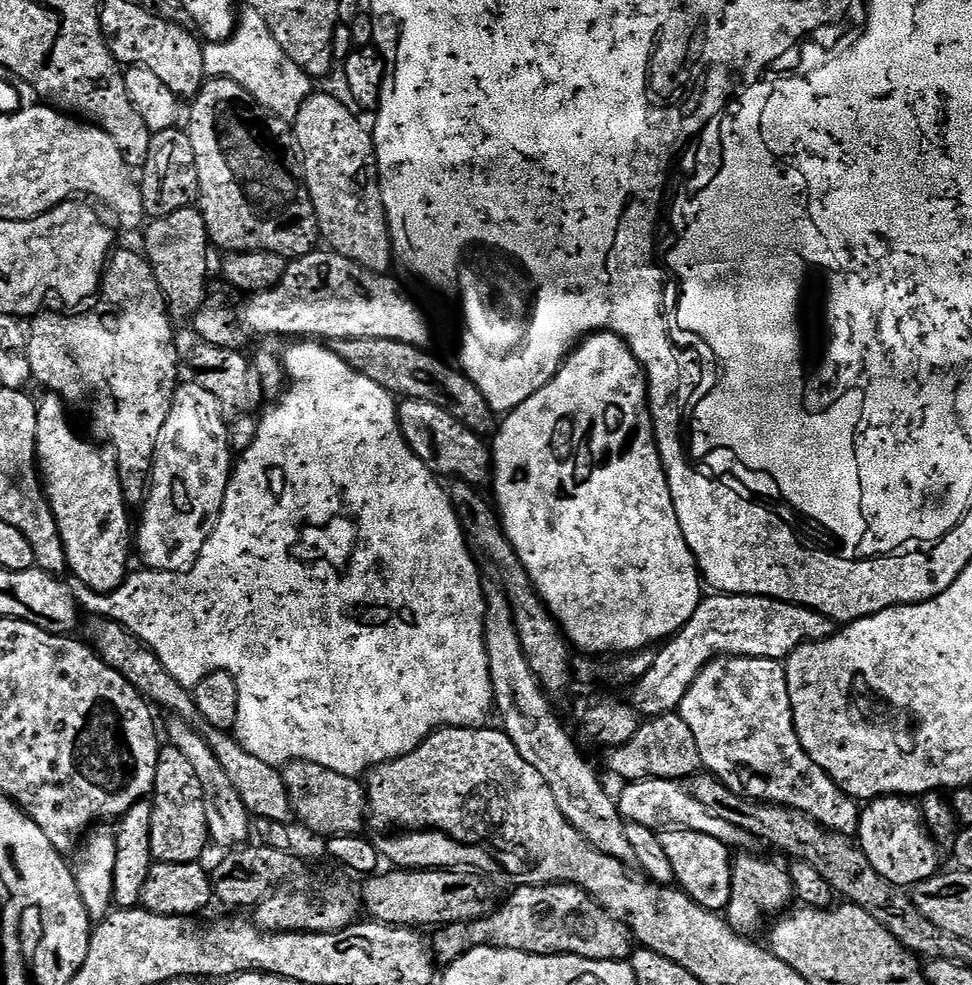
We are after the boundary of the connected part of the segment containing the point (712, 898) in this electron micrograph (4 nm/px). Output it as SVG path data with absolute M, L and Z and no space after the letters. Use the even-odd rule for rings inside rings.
M685 828L661 831L659 837L662 850L670 860L675 883L690 899L698 902L698 906L723 913L732 897L733 857L728 845L718 842L718 838L710 838L710 834L698 834Z

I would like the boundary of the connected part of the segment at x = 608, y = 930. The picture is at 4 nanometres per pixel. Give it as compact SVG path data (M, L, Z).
M521 884L511 890L508 901L505 904L503 901L491 915L466 924L437 927L436 937L430 940L435 959L447 966L471 948L481 946L529 952L535 956L581 956L587 960L624 962L631 957L634 937L628 927L581 888L573 884Z

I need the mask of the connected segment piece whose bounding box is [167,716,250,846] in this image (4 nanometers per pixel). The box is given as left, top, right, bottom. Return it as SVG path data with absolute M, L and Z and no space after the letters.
M172 716L168 724L167 743L171 747L182 750L194 766L198 774L198 782L202 782L204 791L204 805L206 806L206 826L213 845L224 844L223 846L240 846L245 843L250 836L250 813L248 807L238 798L238 790L230 786L230 778L226 778L226 772L222 766L218 766L218 758L210 750L208 743L204 741L203 735L192 728L181 716Z

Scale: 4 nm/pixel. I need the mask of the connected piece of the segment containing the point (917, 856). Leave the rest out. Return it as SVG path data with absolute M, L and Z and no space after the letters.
M880 796L867 801L860 814L858 847L864 851L870 866L891 884L911 886L937 875L941 867L941 849L924 825L919 803L903 796Z

